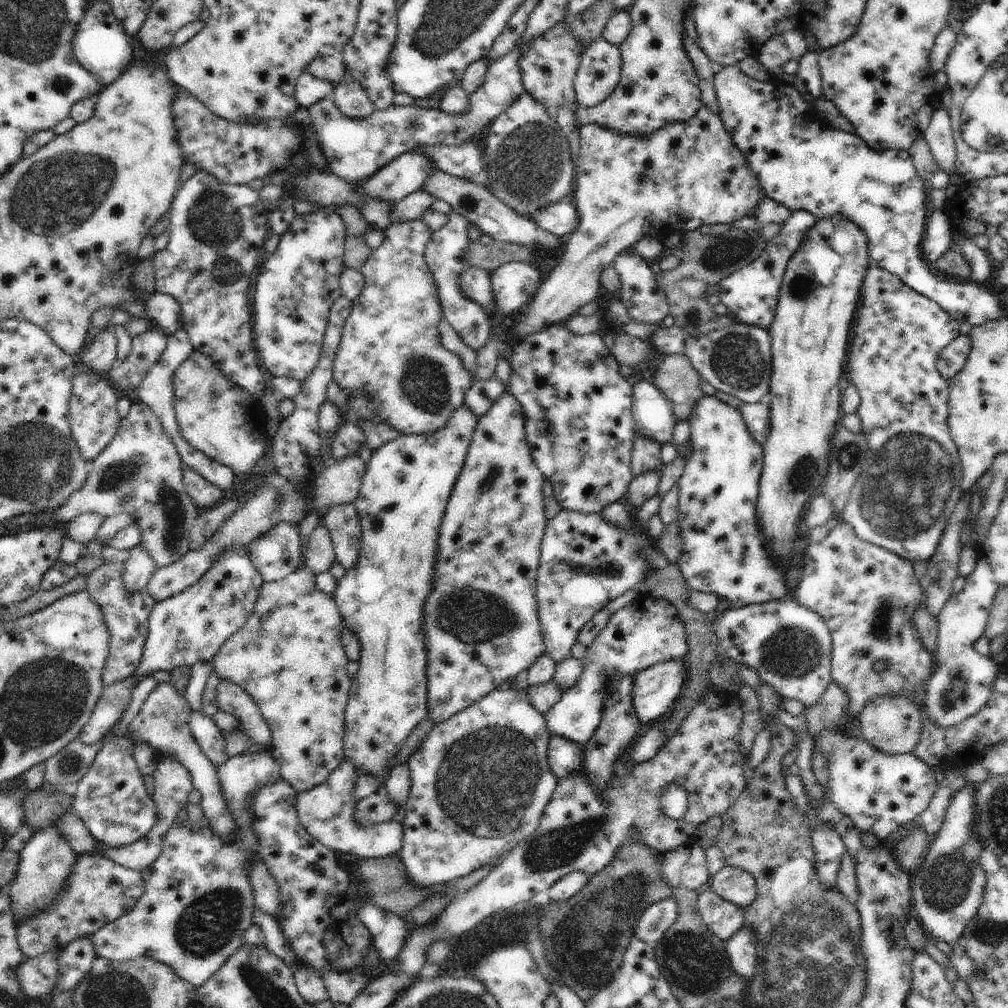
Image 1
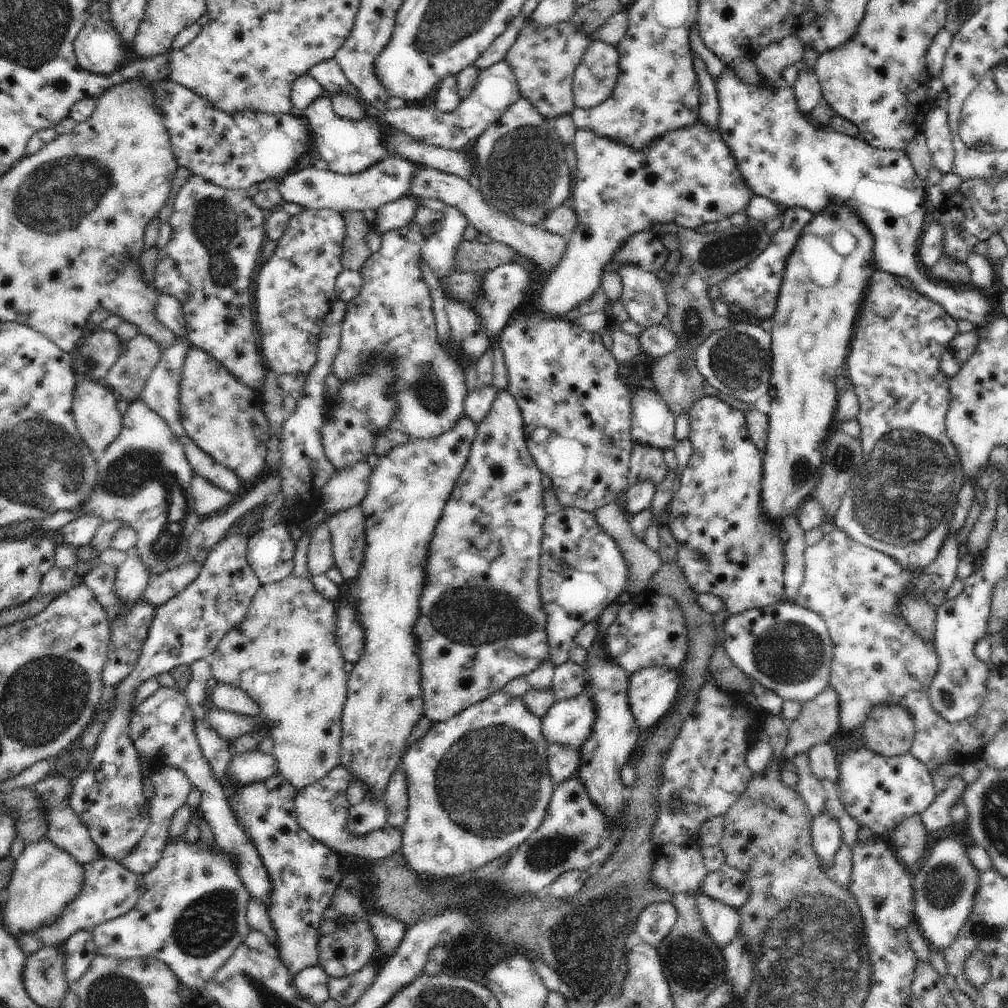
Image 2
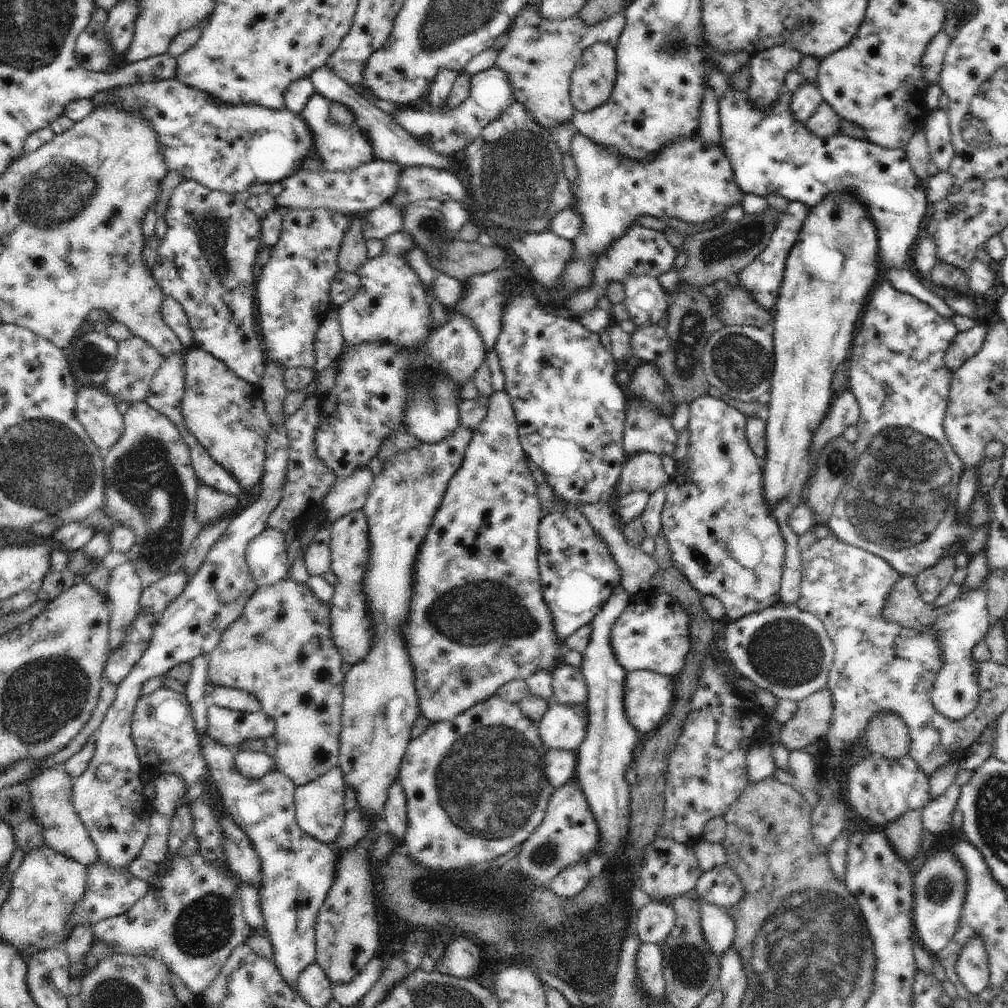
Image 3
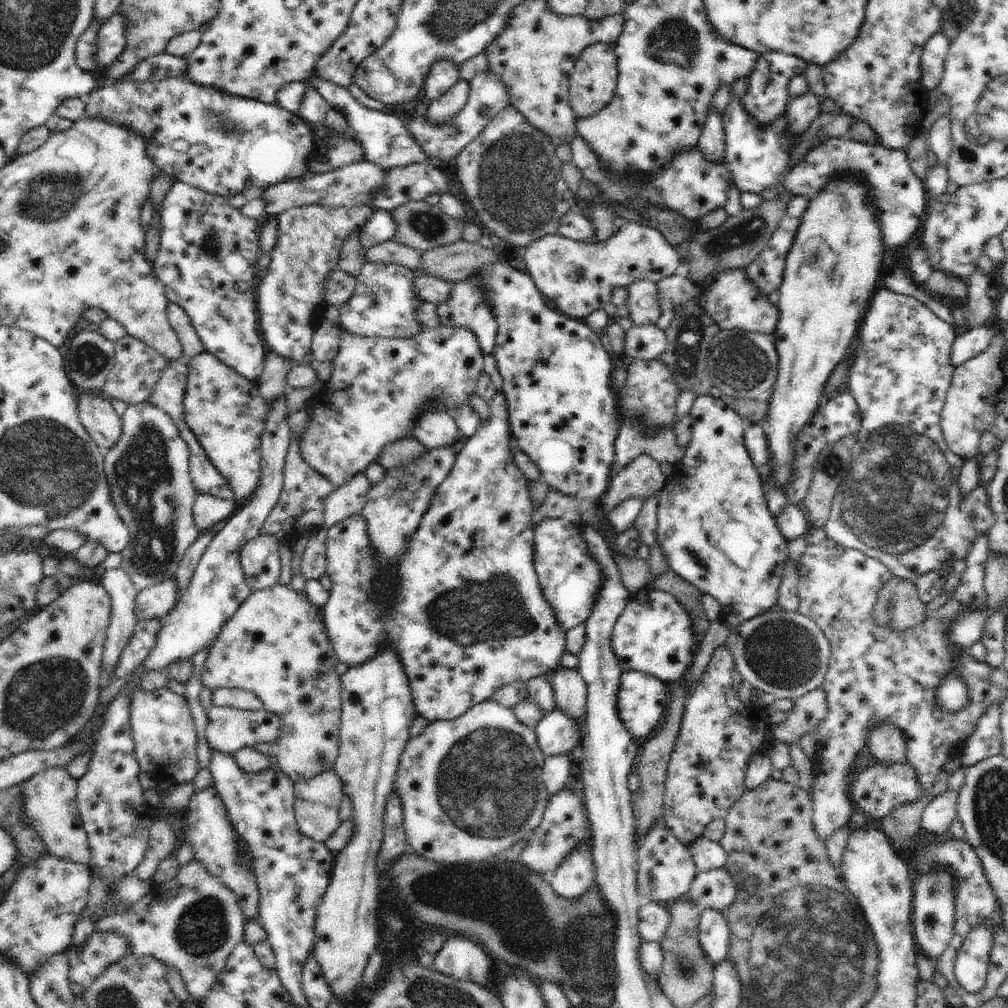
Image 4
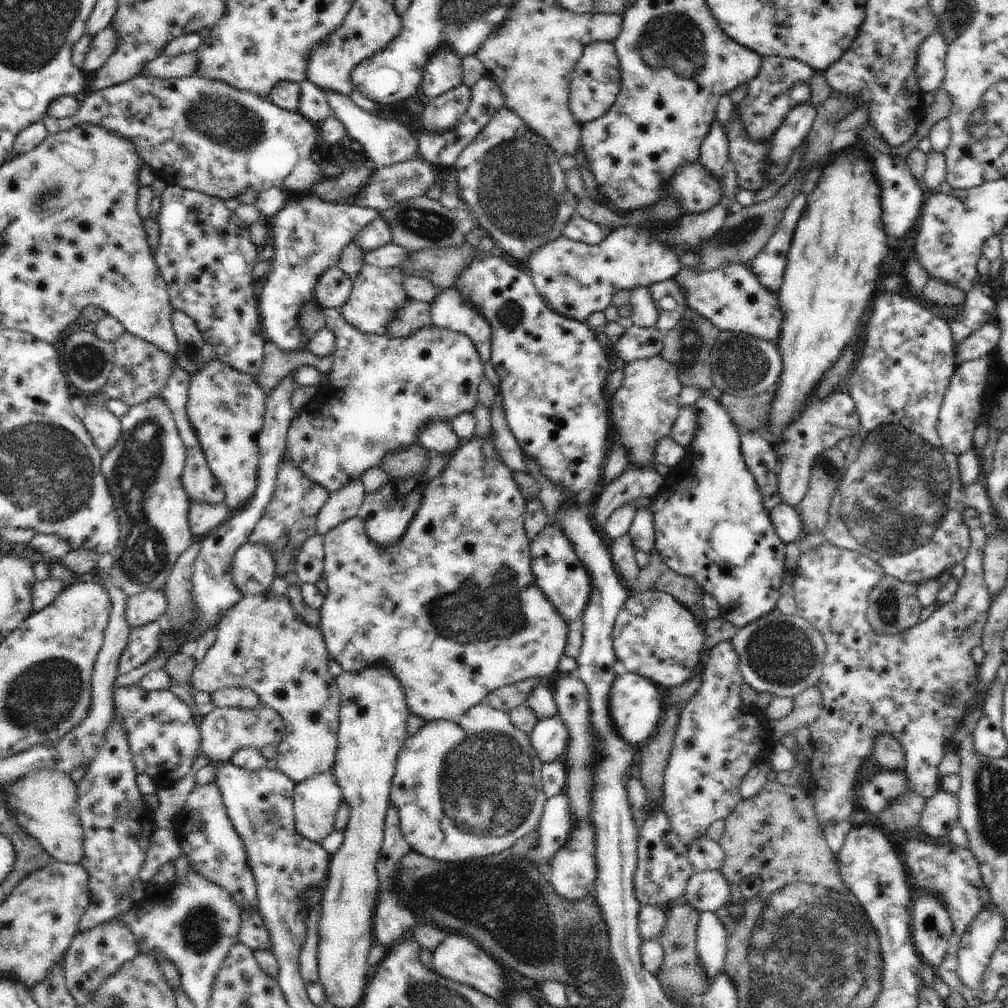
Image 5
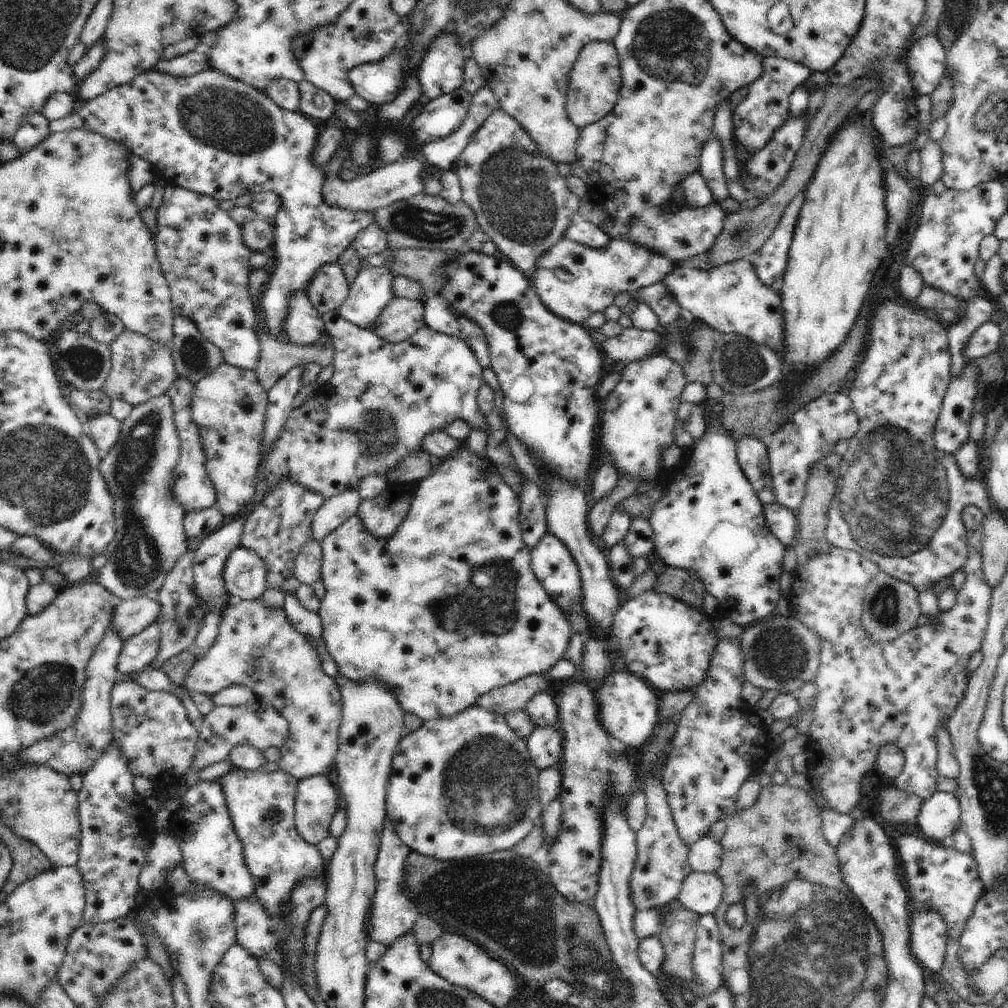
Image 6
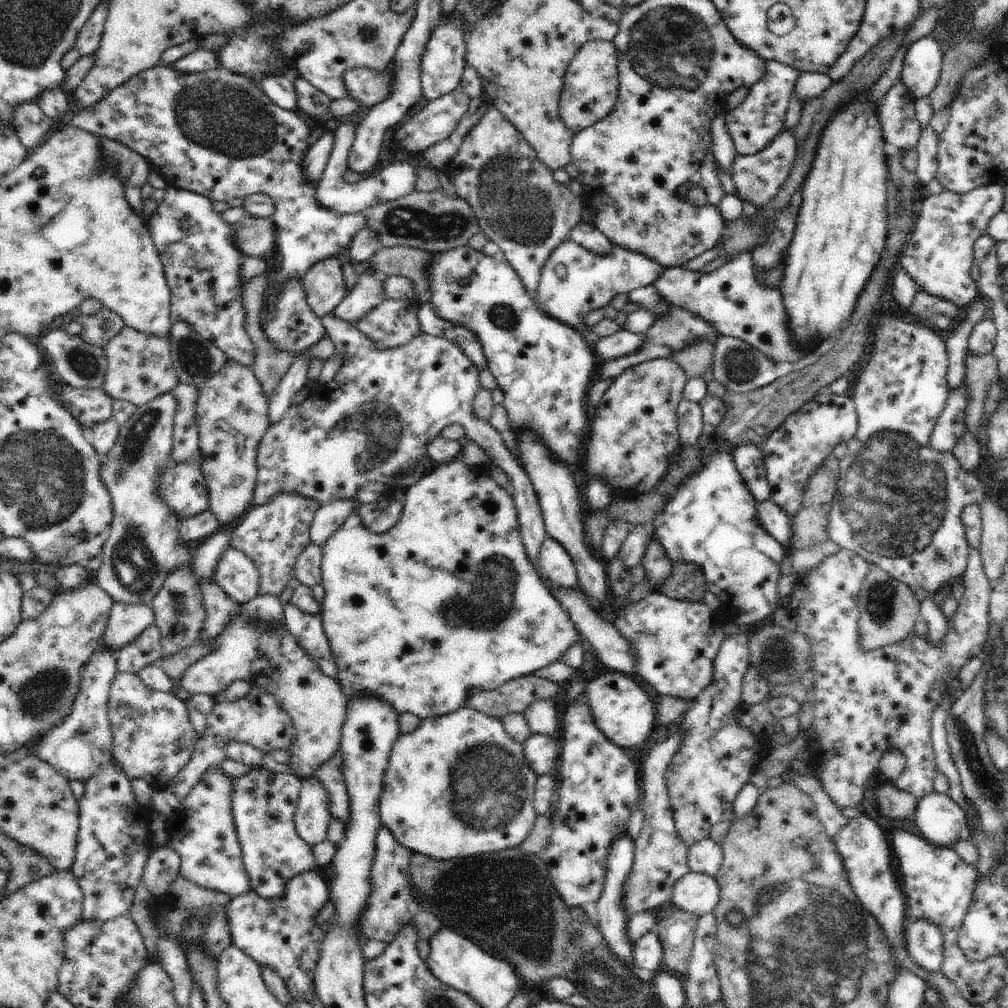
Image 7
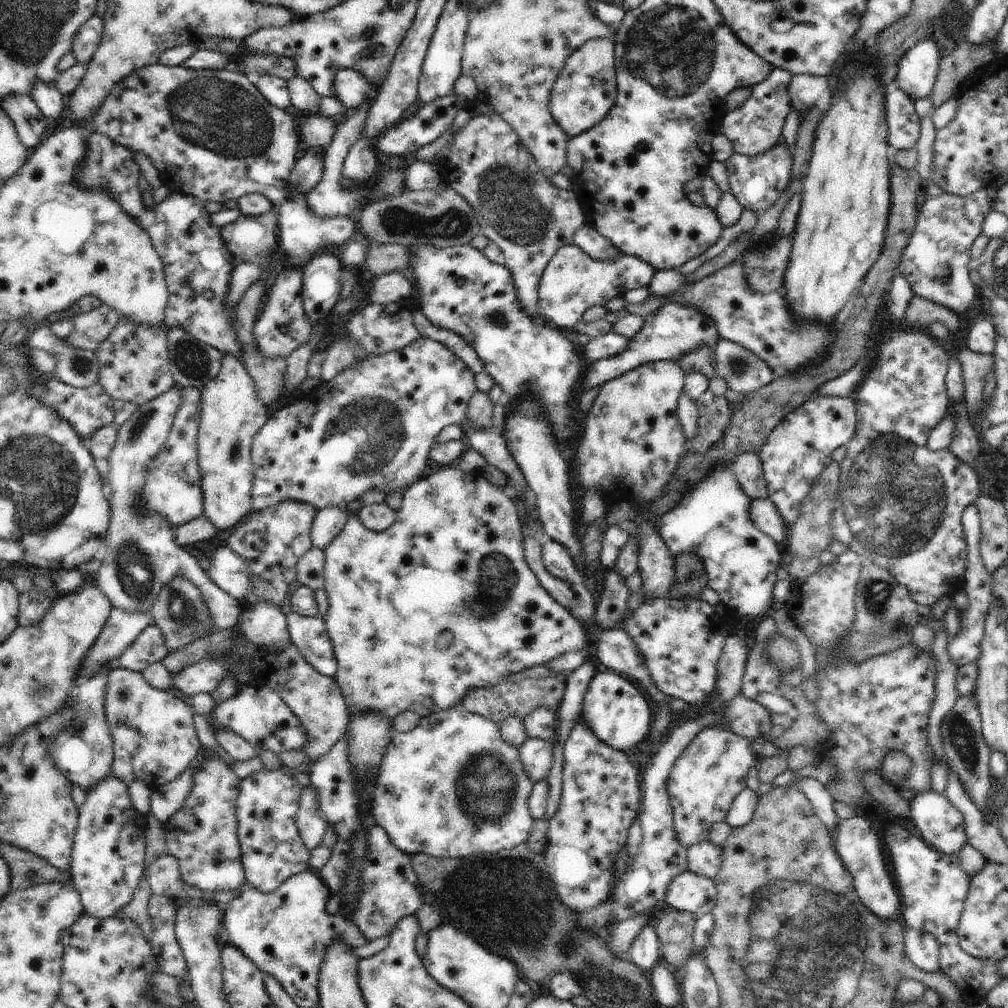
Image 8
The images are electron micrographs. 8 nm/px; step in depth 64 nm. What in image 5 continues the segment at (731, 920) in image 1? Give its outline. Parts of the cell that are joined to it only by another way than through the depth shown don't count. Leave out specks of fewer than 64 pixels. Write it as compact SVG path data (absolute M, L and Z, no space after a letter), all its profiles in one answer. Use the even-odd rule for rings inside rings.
M701 912L697 924L696 950L709 983L714 982L714 978L724 969L726 940L726 930L716 918L716 913Z

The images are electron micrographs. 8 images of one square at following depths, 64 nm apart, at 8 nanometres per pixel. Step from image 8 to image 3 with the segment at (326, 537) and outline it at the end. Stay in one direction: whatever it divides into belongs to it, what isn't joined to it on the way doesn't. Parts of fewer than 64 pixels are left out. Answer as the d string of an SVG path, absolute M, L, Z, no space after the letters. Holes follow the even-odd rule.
M358 468L352 476L346 480L335 481L330 492L323 500L326 524L332 524L335 520L344 518L350 512L358 512L363 508L372 488L373 478L369 468Z

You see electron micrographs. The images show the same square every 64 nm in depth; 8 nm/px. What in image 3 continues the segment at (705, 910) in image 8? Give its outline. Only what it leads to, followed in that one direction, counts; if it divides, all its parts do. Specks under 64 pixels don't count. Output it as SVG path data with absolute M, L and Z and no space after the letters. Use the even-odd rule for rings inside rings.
M726 864L703 872L694 886L696 900L728 910L745 896L742 882Z

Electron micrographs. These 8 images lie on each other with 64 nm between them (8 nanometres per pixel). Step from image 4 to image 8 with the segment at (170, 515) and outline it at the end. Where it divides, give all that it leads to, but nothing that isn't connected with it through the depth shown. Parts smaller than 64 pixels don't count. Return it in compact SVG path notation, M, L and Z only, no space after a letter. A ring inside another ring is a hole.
M174 385L170 390L140 405L134 414L119 427L117 439L108 458L108 476L104 485L111 503L104 558L96 576L97 587L110 599L112 608L132 612L150 613L152 605L166 584L175 576L184 576L202 593L204 602L212 614L212 633L228 627L238 627L238 619L245 605L221 588L218 588L204 570L200 560L176 544L175 530L170 528L164 516L140 516L138 500L148 476L148 464L164 448L176 413L182 404L182 387Z

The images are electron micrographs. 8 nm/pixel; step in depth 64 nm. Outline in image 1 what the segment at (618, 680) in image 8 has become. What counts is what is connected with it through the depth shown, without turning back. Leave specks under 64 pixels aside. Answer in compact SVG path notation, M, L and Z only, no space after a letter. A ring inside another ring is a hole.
M670 660L649 666L634 676L632 704L640 724L656 722L674 707L686 680L681 660Z

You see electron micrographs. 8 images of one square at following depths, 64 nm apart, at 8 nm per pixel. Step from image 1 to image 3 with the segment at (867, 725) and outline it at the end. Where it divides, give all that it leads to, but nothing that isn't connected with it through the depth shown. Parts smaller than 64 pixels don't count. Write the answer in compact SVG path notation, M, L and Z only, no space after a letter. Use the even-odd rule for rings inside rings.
M892 712L876 714L866 732L866 746L874 755L896 760L906 756L910 746L910 736L906 722Z

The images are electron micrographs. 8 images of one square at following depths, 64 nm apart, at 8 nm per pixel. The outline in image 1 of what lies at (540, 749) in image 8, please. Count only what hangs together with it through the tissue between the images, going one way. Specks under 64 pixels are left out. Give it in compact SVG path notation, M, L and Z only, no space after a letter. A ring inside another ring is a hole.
M632 601L628 606L614 612L602 624L600 634L594 638L590 648L586 649L584 672L580 674L576 684L566 694L562 694L545 714L550 736L562 736L580 746L584 746L594 736L602 720L608 676L611 679L616 676L634 677L653 664L682 660L688 652L687 634L679 612L670 612L670 616L666 612L666 618L662 618L662 614L652 616L650 612L646 612L644 604L636 608Z

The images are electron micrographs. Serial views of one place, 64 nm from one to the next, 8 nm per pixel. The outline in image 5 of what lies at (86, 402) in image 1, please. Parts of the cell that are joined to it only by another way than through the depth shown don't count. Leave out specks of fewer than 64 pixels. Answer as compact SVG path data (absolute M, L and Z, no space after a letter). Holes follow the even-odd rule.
M85 406L85 411L82 424L104 454L118 442L122 434L121 419L116 418L105 406Z

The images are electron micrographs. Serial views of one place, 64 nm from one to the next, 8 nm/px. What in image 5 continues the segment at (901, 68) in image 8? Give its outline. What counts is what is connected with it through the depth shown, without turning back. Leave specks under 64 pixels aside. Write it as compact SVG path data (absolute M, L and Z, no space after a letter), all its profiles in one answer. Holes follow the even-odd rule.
M938 32L932 33L916 52L914 72L918 75L918 88L926 94L935 93L945 77L945 58L948 45Z

